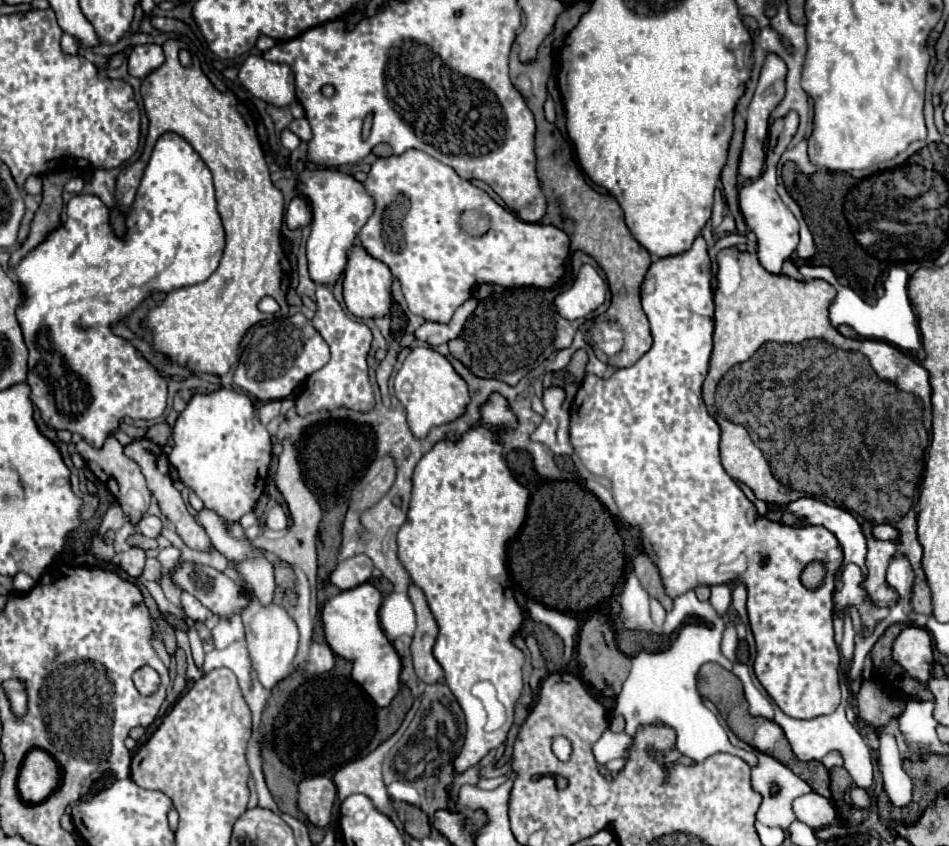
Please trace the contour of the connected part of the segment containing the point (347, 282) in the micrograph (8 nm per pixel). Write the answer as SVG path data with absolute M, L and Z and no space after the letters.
M353 246L347 254L347 266L343 272L343 300L347 310L357 318L387 316L391 308L391 270L377 258L369 256L363 246Z

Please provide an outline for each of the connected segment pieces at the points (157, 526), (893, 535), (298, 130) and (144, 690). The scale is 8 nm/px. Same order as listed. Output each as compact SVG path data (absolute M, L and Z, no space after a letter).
M145 514L139 524L137 524L137 532L147 536L147 538L157 538L159 532L161 532L161 520L157 516L149 516Z
M879 524L879 526L873 526L873 536L877 536L879 540L897 540L899 532L891 524Z
M305 118L293 120L293 122L289 124L289 128L291 128L301 140L311 140L311 126L309 126L309 122L307 122Z
M149 666L139 668L133 674L133 684L135 684L135 688L144 696L150 696L152 685L158 686L158 681L160 681L158 673L153 668L149 668Z

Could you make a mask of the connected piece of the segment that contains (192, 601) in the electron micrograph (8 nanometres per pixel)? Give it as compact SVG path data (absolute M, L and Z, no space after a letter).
M183 592L181 596L181 606L183 606L183 612L191 618L191 620L201 620L205 622L205 606L191 594Z

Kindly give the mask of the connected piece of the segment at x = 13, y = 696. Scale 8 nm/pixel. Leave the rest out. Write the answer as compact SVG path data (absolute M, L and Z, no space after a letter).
M9 680L5 682L5 690L7 690L7 696L13 704L13 710L17 716L23 716L23 708L25 708L25 692L21 688L21 684L17 680Z

